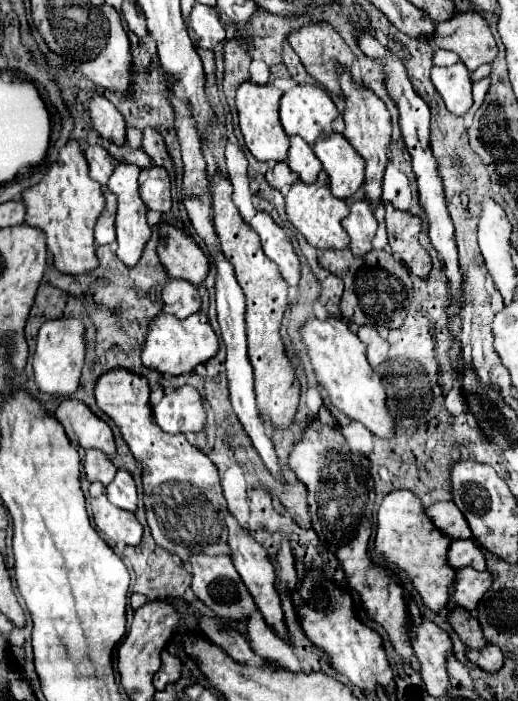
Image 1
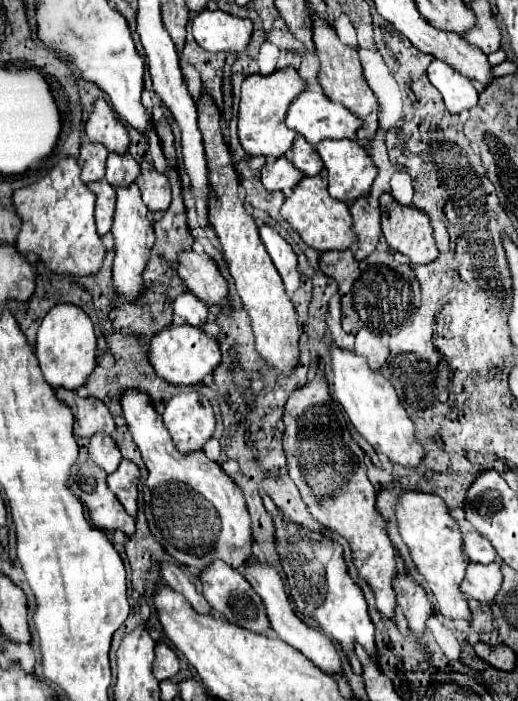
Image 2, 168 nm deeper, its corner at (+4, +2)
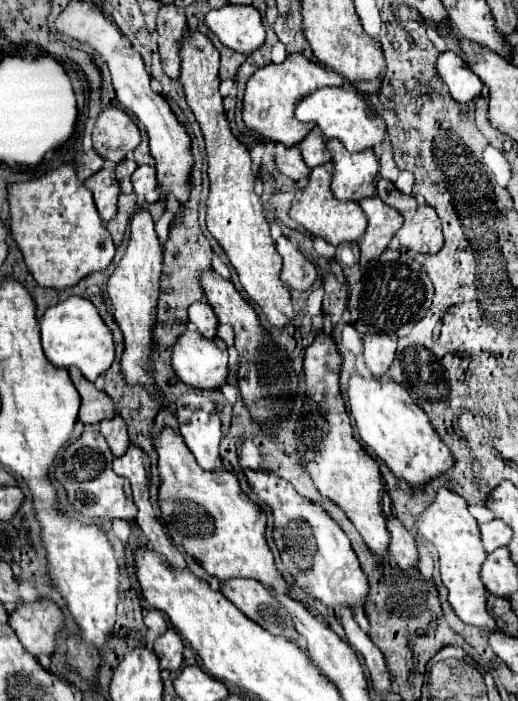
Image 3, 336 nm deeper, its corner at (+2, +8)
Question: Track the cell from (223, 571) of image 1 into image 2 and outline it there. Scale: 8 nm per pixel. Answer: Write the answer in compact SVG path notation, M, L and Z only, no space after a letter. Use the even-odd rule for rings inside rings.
M213 560L209 566L205 566L199 572L199 580L203 586L203 596L207 598L211 608L223 614L231 624L237 624L255 632L265 632L269 628L269 620L259 596L253 592L251 584L247 584L247 580L241 576L239 570L235 570L229 564L223 564L223 560Z

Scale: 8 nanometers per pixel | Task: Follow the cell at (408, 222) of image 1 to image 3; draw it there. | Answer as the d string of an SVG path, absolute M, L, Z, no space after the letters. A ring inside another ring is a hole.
M385 178L377 182L377 196L405 214L405 224L397 232L401 246L419 254L437 254L443 248L441 222L431 206L419 206L413 196L401 194Z

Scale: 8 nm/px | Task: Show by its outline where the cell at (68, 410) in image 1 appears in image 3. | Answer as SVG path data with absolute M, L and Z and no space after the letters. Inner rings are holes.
M75 366L69 368L69 374L71 374L71 380L73 380L75 388L81 394L79 420L83 424L99 424L101 420L107 420L107 418L115 416L113 400L105 392L97 390L89 380L85 380Z

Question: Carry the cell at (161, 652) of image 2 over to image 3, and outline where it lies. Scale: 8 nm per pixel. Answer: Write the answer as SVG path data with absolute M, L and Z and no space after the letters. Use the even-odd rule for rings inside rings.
M169 628L165 634L161 634L155 640L153 652L159 658L161 670L179 670L183 664L183 656L181 656L183 640L173 628Z

